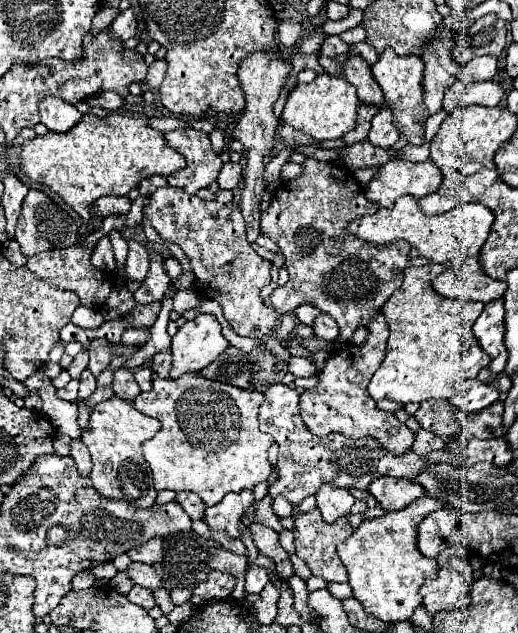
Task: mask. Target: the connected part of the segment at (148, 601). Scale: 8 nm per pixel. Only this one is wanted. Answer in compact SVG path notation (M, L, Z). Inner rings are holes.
M132 586L132 590L128 592L128 600L132 602L132 604L136 604L136 606L140 606L140 608L144 608L144 610L150 610L150 608L154 608L154 598L152 598L152 592L148 590L148 588L140 588L140 586Z

